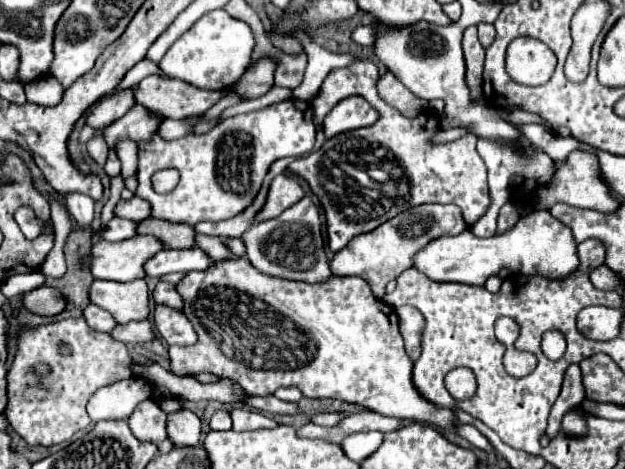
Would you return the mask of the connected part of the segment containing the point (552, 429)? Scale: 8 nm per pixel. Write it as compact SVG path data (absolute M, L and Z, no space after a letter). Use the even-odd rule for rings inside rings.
M572 364L565 372L561 392L548 417L546 434L553 439L560 431L561 421L566 411L578 406L585 399L581 370L578 364Z

